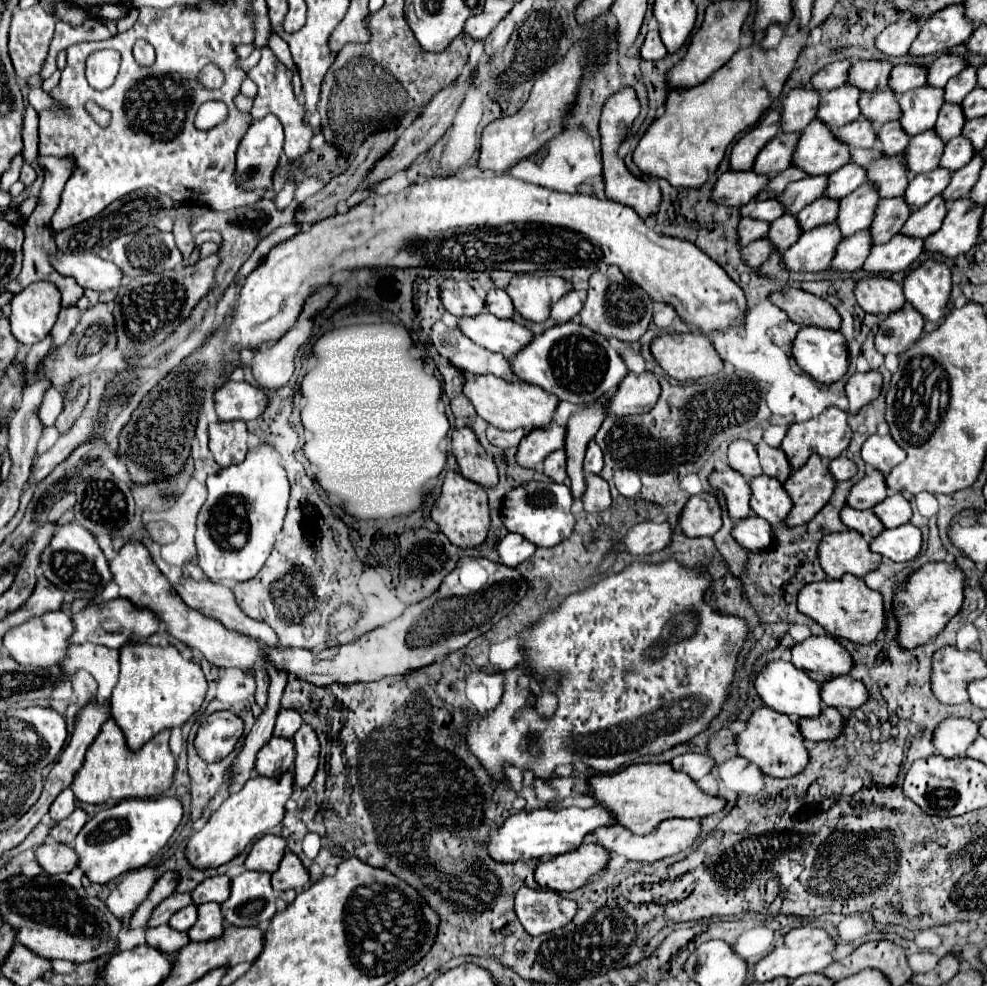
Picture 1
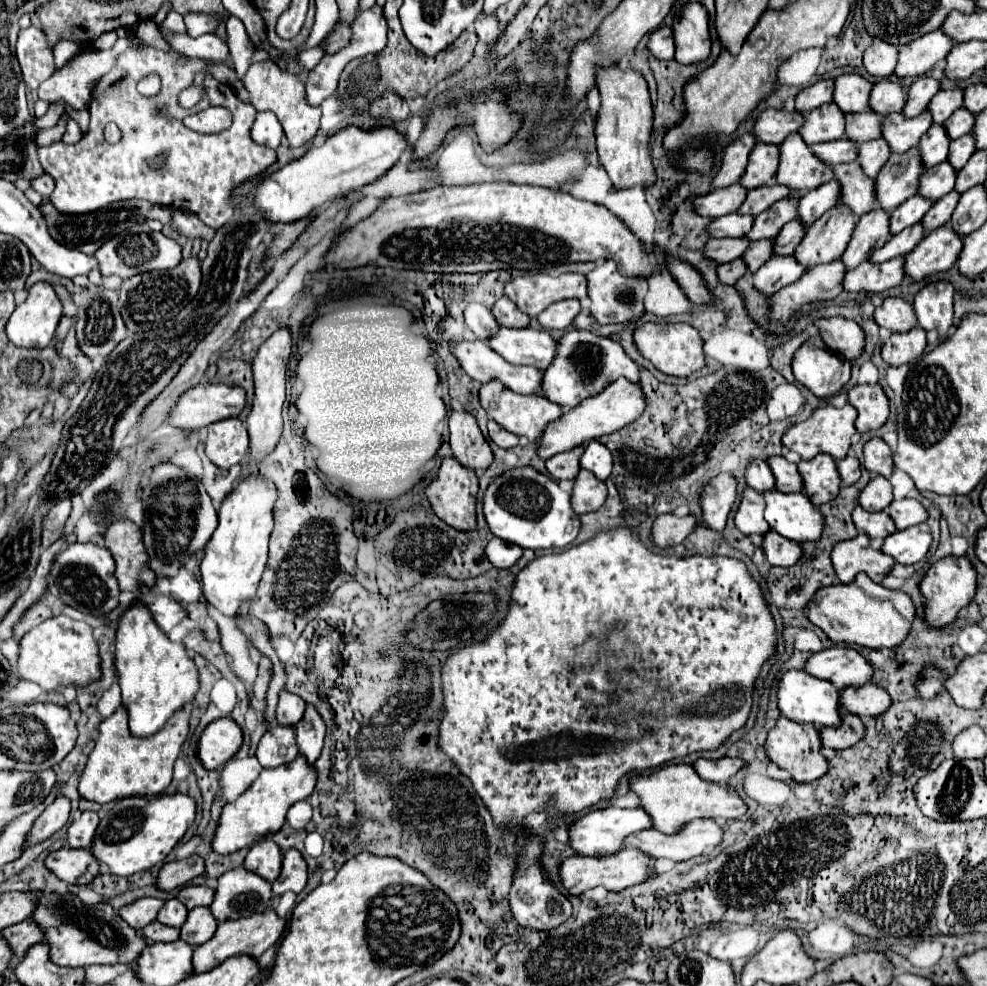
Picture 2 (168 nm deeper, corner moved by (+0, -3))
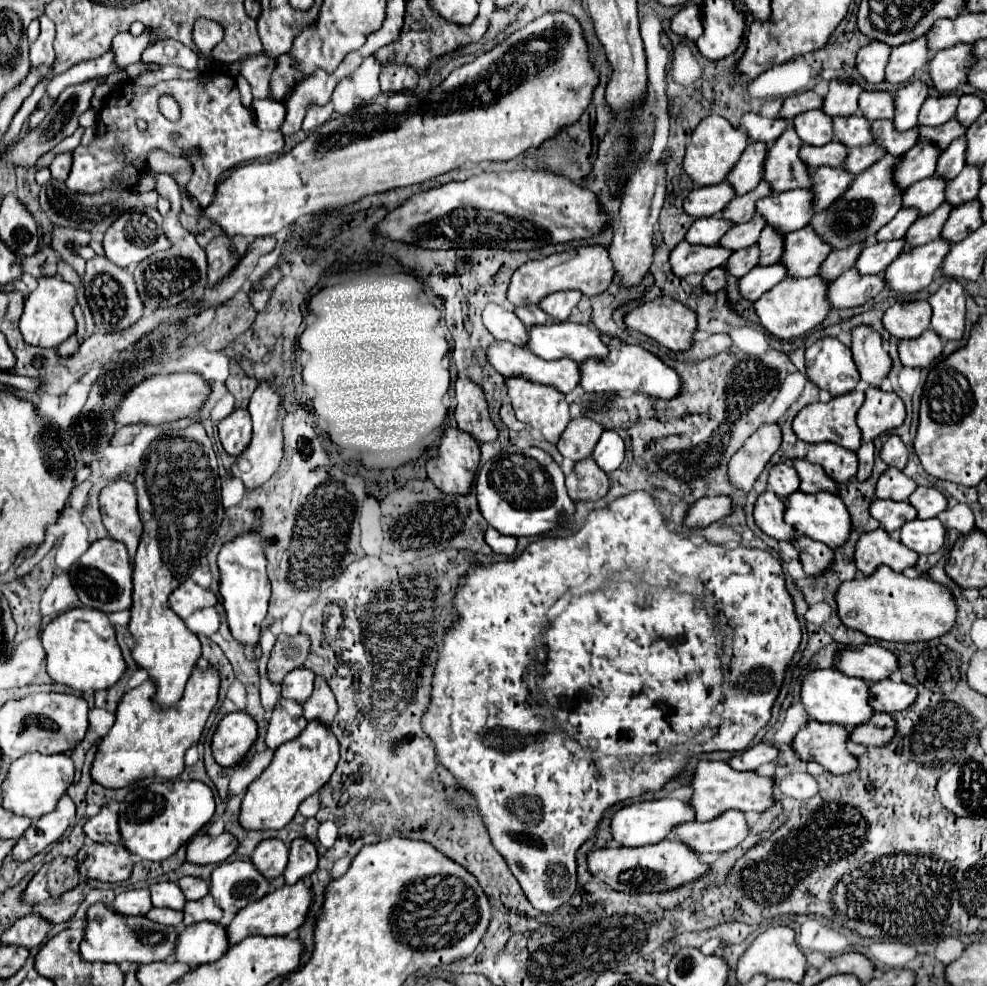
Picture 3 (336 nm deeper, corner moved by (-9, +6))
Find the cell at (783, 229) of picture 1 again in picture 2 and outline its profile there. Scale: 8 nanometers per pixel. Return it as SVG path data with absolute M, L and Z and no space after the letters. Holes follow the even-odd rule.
M761 239L757 243L751 243L741 255L741 259L745 261L747 269L755 273L771 257L771 249L773 249L773 239Z

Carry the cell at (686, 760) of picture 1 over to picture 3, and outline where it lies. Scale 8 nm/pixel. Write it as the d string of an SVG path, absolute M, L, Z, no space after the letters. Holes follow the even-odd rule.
M756 744L748 750L744 750L742 754L734 754L728 764L734 768L734 770L754 770L756 766L760 764L766 764L766 762L774 762L778 756L778 750L772 746L772 744Z

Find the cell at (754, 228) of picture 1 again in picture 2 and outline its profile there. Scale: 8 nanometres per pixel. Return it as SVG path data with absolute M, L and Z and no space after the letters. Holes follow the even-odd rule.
M709 239L705 243L705 251L703 255L711 261L715 261L717 265L721 263L729 263L733 259L741 257L741 251L745 251L749 243L745 243L745 239Z

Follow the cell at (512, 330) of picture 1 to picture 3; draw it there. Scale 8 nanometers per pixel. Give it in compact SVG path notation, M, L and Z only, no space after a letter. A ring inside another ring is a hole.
M572 322L532 326L528 330L526 348L544 360L572 358L582 362L586 358L604 358L608 354L596 328Z

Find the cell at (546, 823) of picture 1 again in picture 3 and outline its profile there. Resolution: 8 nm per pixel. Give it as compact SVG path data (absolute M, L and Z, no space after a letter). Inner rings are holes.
M668 798L644 800L644 802L636 802L636 804L618 808L610 820L610 832L612 832L612 838L620 846L646 846L646 844L654 844L654 842L668 838L670 830L676 824L688 822L688 820L694 820L694 810L686 802L668 800Z

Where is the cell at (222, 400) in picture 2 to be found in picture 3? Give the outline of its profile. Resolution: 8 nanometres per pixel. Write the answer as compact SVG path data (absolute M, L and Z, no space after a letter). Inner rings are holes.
M166 374L166 376L152 376L138 386L134 386L126 398L122 400L120 408L114 412L114 420L124 424L160 424L160 422L174 422L174 420L192 420L204 408L212 394L208 380L200 374Z

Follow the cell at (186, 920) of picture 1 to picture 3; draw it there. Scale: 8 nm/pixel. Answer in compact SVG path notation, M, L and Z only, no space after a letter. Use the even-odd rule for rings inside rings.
M158 882L150 886L152 904L156 908L172 908L172 910L184 910L186 896L182 894L180 886L174 882Z

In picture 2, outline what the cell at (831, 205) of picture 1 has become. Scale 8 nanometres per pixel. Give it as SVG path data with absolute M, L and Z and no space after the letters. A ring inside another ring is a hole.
M797 219L785 223L783 229L775 237L773 255L783 255L783 257L791 255L793 247L797 247L797 243L801 241L801 231L805 231L805 227L801 227L801 223L797 223Z

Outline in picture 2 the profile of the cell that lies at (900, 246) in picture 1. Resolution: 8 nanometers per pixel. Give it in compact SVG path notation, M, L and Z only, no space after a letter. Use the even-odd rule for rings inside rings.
M891 259L889 263L881 263L881 267L869 267L869 263L861 263L857 269L847 271L843 279L843 291L847 293L881 293L885 289L897 287L903 281L901 259Z

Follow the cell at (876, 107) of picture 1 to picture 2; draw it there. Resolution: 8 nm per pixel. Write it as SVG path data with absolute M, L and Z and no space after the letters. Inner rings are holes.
M873 111L845 115L845 137L855 143L873 141L877 139L877 123L881 123L881 115L873 115Z

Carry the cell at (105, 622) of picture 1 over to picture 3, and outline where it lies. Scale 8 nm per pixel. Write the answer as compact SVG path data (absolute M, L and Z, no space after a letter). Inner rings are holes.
M184 580L172 594L170 594L170 608L184 620L188 618L194 610L200 610L200 608L208 608L208 606L214 606L216 604L216 596L194 584L192 580Z

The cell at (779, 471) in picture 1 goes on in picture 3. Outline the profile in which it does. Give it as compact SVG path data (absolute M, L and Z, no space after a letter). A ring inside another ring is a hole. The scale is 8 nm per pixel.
M806 460L792 462L792 466L794 466L796 472L798 472L800 490L802 490L802 492L806 492L806 494L814 494L814 492L818 492L818 490L836 492L838 484L832 482L830 478L826 478L826 472L822 470L822 466L810 464L810 462L806 462Z

